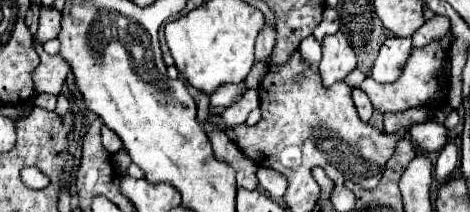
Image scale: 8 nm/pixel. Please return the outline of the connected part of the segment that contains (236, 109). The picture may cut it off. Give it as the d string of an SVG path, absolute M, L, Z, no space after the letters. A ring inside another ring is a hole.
M249 90L237 104L233 106L227 106L223 112L221 112L221 120L225 126L239 126L247 120L247 114L259 106L259 96L257 96L257 90Z

